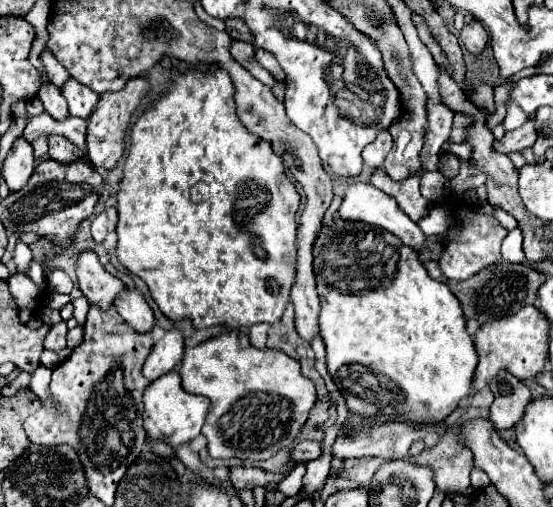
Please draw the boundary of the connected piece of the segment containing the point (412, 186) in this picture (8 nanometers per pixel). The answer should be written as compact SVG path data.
M377 169L375 175L371 177L371 185L391 195L399 203L399 207L405 211L405 215L415 223L423 219L431 209L431 203L423 199L423 195L419 193L419 177L415 175L409 177L407 181L395 183L389 179L389 175L383 169Z

